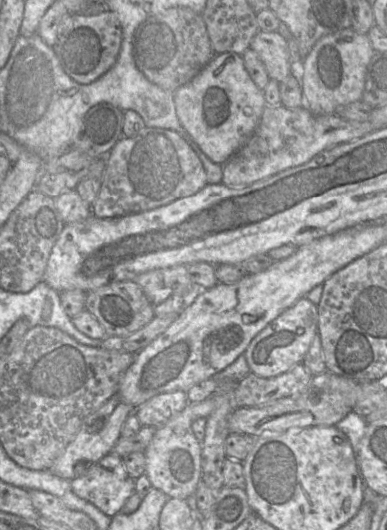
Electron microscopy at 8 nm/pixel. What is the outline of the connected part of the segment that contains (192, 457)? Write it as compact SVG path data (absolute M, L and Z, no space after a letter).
M213 398L197 403L188 403L179 414L170 418L157 430L144 451L145 474L151 485L163 491L169 498L186 500L196 492L202 477L202 444L196 439L192 423L198 418L207 418L214 409Z

